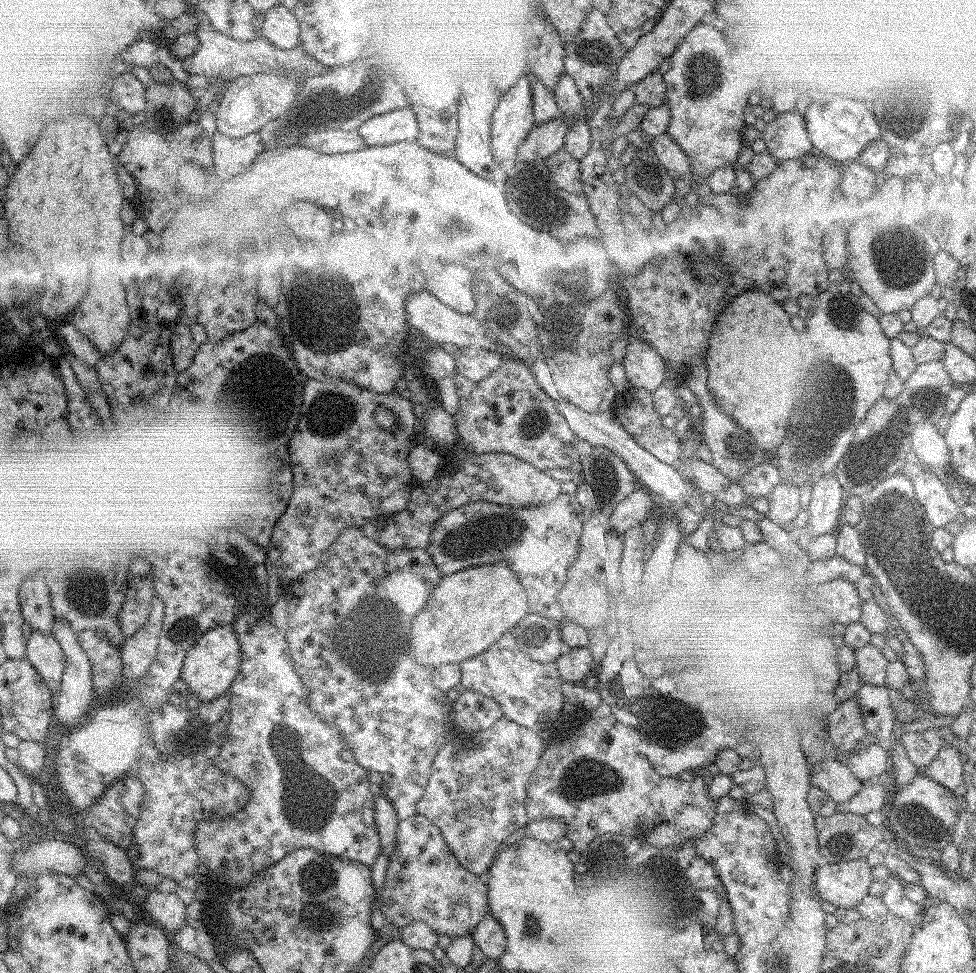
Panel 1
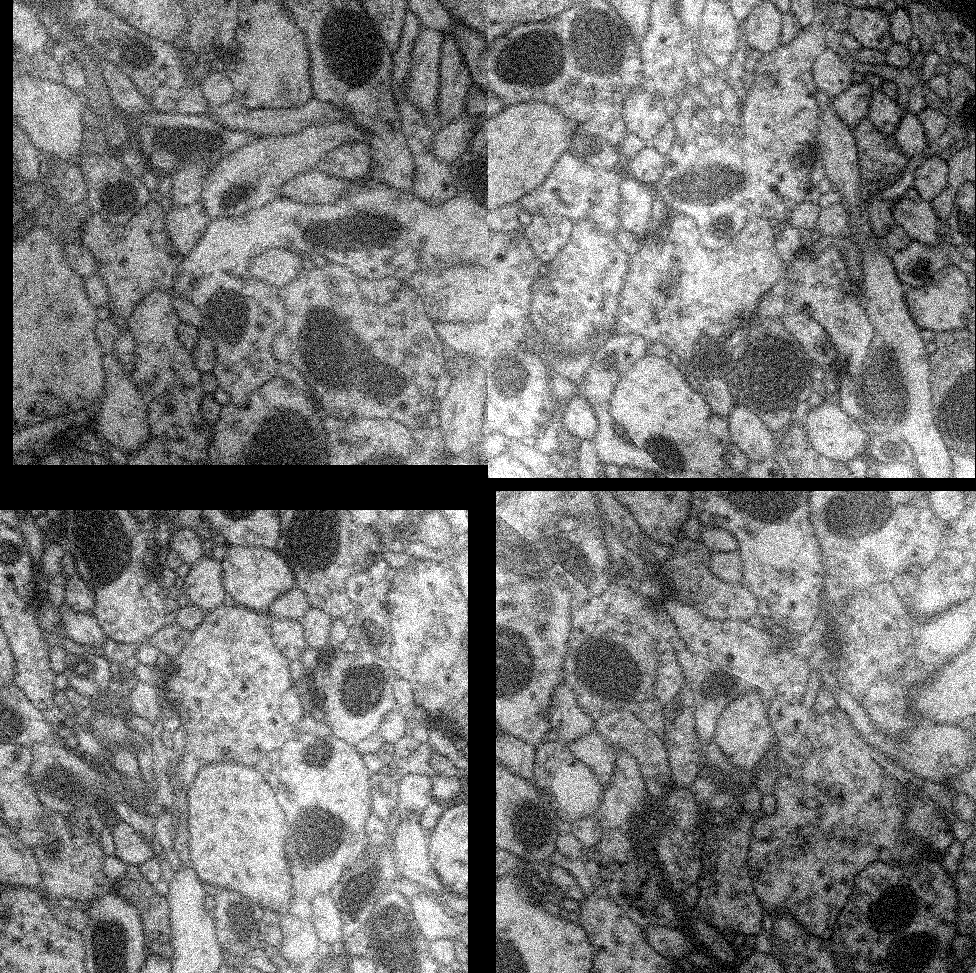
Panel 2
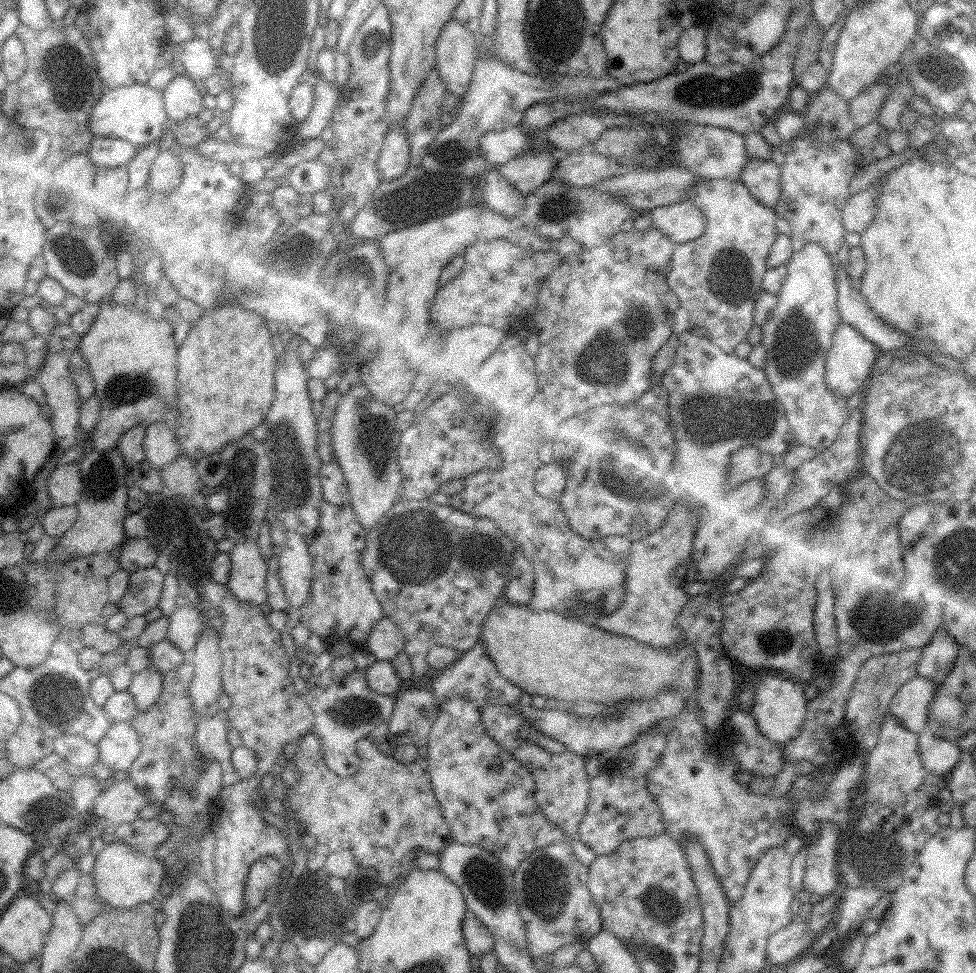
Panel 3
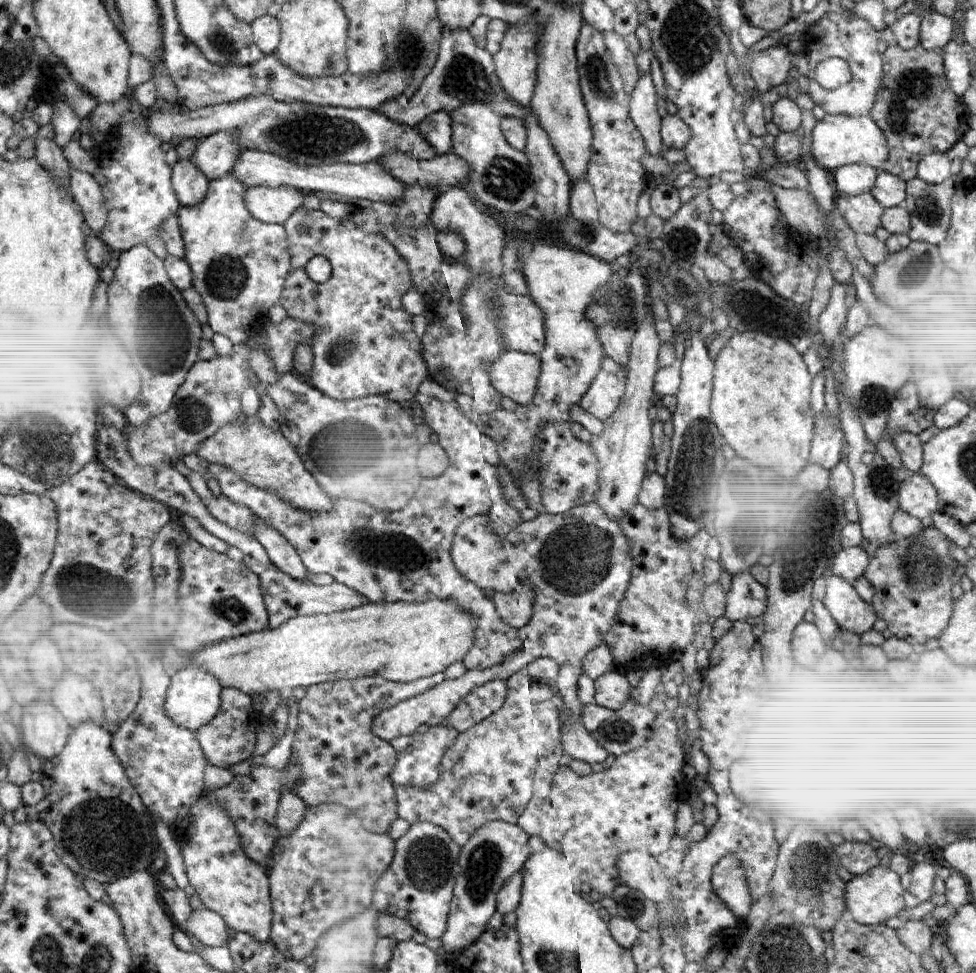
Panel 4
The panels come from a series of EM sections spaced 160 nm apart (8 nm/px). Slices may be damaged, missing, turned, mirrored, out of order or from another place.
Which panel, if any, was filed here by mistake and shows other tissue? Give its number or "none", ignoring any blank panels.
none

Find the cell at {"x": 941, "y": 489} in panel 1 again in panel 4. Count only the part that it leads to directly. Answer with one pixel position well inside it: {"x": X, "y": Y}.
{"x": 915, "y": 498}

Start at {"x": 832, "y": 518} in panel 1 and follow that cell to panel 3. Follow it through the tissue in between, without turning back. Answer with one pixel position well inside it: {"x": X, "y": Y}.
{"x": 162, "y": 447}

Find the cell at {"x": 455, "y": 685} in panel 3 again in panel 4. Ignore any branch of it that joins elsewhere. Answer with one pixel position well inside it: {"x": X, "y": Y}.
{"x": 403, "y": 556}

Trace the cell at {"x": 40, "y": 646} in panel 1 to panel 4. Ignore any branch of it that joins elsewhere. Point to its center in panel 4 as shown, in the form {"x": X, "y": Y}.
{"x": 75, "y": 697}

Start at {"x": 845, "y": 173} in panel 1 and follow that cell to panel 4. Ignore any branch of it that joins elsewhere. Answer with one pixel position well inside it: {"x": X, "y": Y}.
{"x": 863, "y": 214}

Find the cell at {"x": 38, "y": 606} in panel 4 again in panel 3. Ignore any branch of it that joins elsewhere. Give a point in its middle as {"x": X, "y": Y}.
{"x": 955, "y": 711}

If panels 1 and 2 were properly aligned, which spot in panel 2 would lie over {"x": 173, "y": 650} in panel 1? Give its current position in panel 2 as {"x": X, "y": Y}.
{"x": 708, "y": 710}

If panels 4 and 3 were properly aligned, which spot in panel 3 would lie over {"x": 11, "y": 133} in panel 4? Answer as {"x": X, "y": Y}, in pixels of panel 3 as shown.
{"x": 949, "y": 146}

